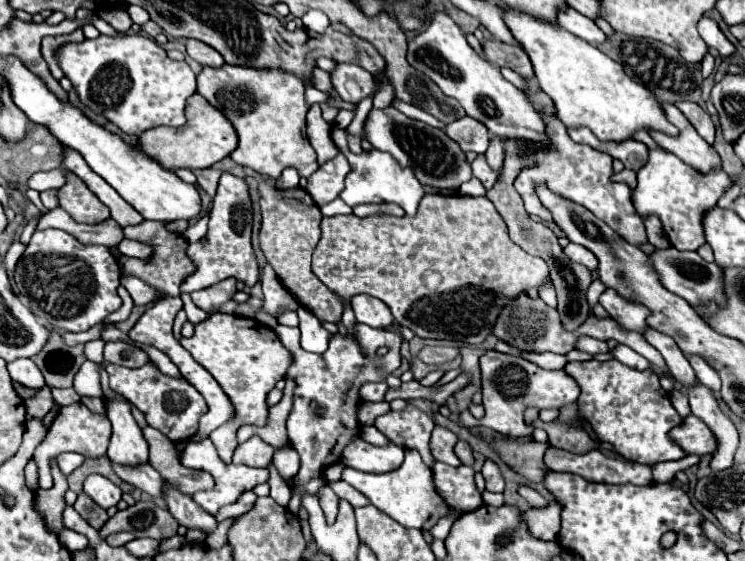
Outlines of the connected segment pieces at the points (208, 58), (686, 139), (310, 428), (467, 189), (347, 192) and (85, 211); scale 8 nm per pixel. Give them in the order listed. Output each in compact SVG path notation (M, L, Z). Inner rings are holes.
M188 39L186 41L186 49L188 49L188 55L194 61L198 61L200 65L208 65L208 67L220 67L220 65L224 65L222 55L216 49L212 49L210 45L206 45L206 43L200 43L196 39Z
M662 103L662 109L666 113L666 119L678 127L678 135L670 137L662 131L648 131L650 137L658 143L658 147L662 147L664 151L674 153L676 157L680 157L684 163L704 171L710 171L712 167L720 167L720 157L714 151L712 145L708 145L698 133L696 129L692 129L690 121L680 113L678 107L674 107L672 103Z
M260 313L260 321L270 323L274 333L278 335L280 343L290 351L292 363L286 371L286 379L292 379L296 383L294 387L294 403L292 411L286 421L288 439L290 445L300 455L300 471L292 479L294 489L302 489L312 477L320 475L320 469L336 463L340 459L340 453L352 437L360 435L360 423L356 419L358 411L358 389L366 381L384 381L388 373L400 367L400 345L402 335L398 331L390 329L372 329L368 325L356 325L356 339L334 335L330 341L330 347L324 355L308 353L300 347L300 331L298 327L286 327L272 323L272 317ZM380 345L388 345L386 355L376 355Z
M472 177L469 181L463 183L459 187L458 192L461 195L477 197L477 196L485 196L487 193L487 190L477 178Z
M334 129L331 132L331 136L336 146L350 161L352 165L352 171L348 173L346 177L346 187L344 191L340 193L340 199L354 207L354 205L360 205L360 203L398 203L406 215L414 215L416 213L416 207L420 203L420 199L424 197L424 187L420 185L420 181L416 179L414 171L410 167L402 167L392 155L388 153L382 153L382 151L364 151L360 155L352 153L348 148L346 134L343 129Z
M74 173L66 175L66 185L60 187L58 199L60 207L78 223L102 223L110 217L108 207L100 203L98 197L90 193L84 181L80 181Z

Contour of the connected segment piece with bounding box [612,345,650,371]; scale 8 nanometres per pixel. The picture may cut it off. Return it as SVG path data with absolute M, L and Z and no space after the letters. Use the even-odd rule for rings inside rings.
M618 345L612 353L614 353L614 357L616 357L620 363L624 363L624 365L628 365L628 367L632 367L632 369L644 371L644 369L650 367L650 363L648 363L644 357L636 355L632 349L628 349L628 347L624 347L624 345Z

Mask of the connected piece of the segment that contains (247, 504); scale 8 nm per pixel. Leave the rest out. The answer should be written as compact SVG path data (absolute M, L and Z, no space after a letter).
M248 491L244 497L240 497L240 501L232 503L232 505L226 505L226 507L220 507L218 513L214 515L214 519L220 523L220 521L224 521L228 517L238 517L238 515L242 515L252 509L256 500L257 495L253 491Z

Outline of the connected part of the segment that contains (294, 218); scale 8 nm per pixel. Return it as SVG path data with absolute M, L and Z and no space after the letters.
M260 183L258 191L260 191L260 213L262 213L258 239L260 239L260 249L264 257L274 267L280 283L298 299L302 307L312 311L322 323L338 323L344 311L344 299L338 297L334 291L330 291L310 269L310 255L312 255L312 249L316 247L316 241L320 239L322 213L318 205L300 187L278 189L274 185Z

